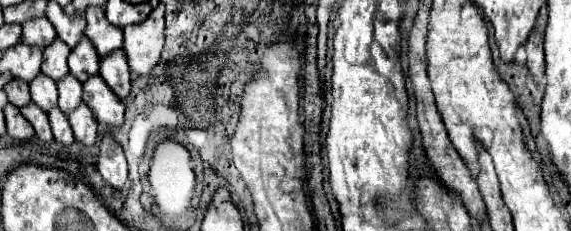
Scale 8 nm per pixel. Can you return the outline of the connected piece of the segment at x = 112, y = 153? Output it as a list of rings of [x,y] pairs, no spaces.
[[[109,133],[103,135],[97,167],[99,167],[101,177],[111,187],[117,187],[119,189],[127,181],[127,161],[125,161],[125,155],[123,155],[123,149],[113,139],[113,135],[109,135]]]

